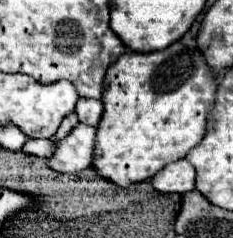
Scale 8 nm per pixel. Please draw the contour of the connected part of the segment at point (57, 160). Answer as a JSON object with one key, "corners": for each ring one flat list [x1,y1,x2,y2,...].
{"corners":[[78,124,64,140,58,140,58,144,60,148,56,148,56,156,50,158,52,168,64,174,80,174,92,166,96,128]]}

